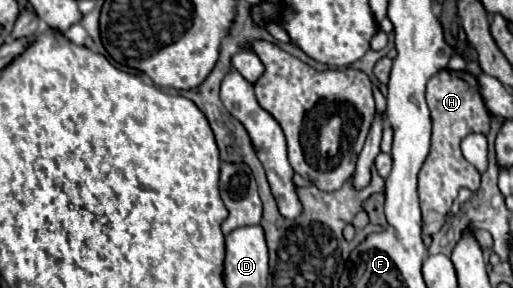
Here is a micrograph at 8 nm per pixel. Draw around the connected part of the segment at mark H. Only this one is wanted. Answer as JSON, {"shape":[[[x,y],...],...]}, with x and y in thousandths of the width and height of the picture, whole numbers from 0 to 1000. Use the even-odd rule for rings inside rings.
{"shape":[[[860,243],[832,285],[832,368],[840,382],[844,417],[844,479],[840,479],[840,528],[821,576],[817,597],[817,701],[825,743],[825,813],[840,819],[856,806],[871,764],[883,694],[891,688],[895,653],[934,653],[934,597],[922,583],[899,535],[899,486],[918,458],[953,458],[957,396],[942,361],[934,326],[930,271],[914,250],[887,250],[887,243]]]}

